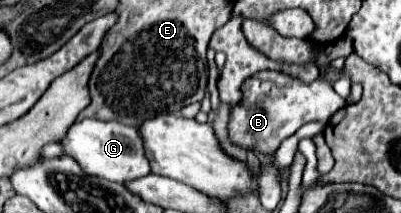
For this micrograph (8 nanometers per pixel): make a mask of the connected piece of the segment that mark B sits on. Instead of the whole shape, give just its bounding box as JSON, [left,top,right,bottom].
[229,72,347,154]

